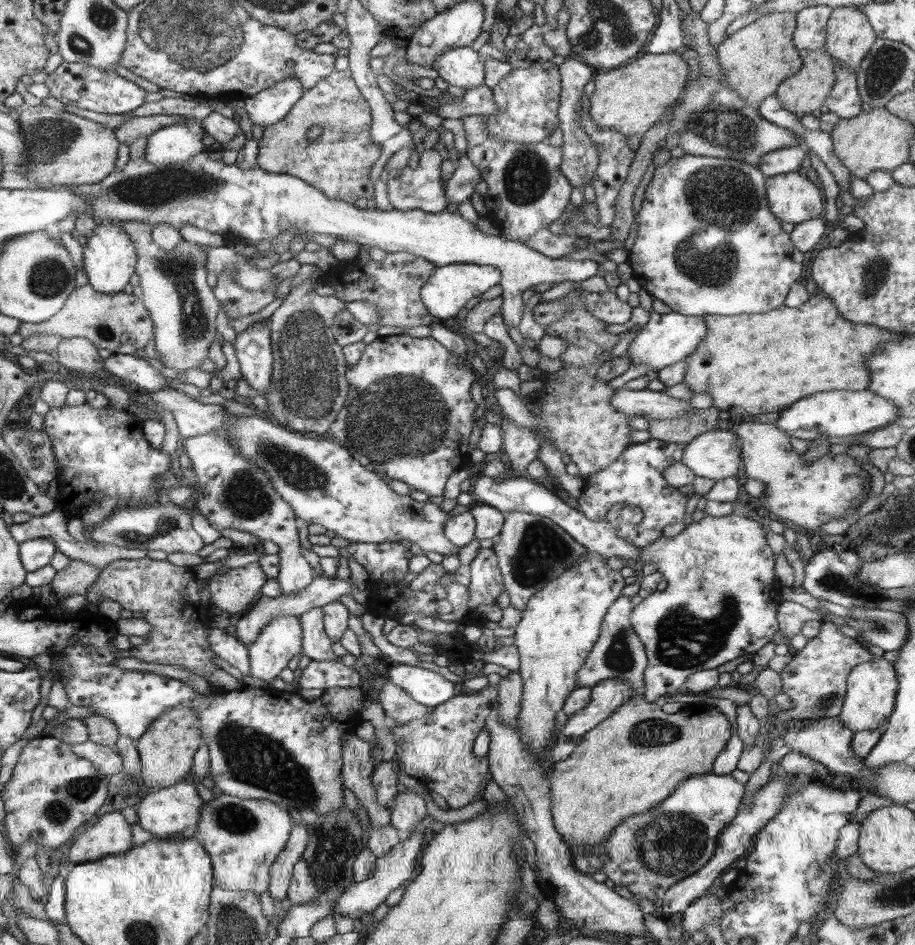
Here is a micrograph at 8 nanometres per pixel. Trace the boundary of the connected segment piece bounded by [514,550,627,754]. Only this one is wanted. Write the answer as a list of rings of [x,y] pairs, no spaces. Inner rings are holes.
[[[587,550],[587,553],[574,563],[574,567],[566,570],[566,573],[558,576],[558,579],[552,580],[544,589],[529,598],[525,611],[521,614],[521,620],[514,628],[516,630],[514,645],[520,655],[518,671],[523,678],[523,693],[517,728],[525,748],[536,754],[544,754],[544,750],[548,746],[546,740],[550,740],[550,736],[556,730],[556,726],[554,726],[556,712],[562,710],[570,693],[579,687],[575,674],[582,668],[590,651],[594,648],[594,643],[597,642],[601,631],[603,618],[610,605],[614,604],[619,596],[622,596],[622,589],[627,586],[621,572],[612,570],[606,562],[607,559],[597,552]]]

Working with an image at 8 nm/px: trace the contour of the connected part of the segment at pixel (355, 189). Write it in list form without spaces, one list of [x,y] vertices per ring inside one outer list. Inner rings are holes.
[[[349,69],[345,71],[335,70],[332,75],[322,79],[316,87],[304,91],[301,100],[281,120],[280,123],[265,127],[263,136],[258,141],[257,166],[264,168],[266,172],[274,174],[289,174],[296,176],[306,184],[312,184],[320,192],[324,192],[330,200],[343,200],[353,204],[358,198],[374,198],[374,186],[370,181],[371,167],[380,158],[382,145],[375,144],[372,139],[370,122],[370,106],[365,100],[364,94],[357,87]],[[313,126],[322,127],[322,134],[318,138],[308,140],[306,133]]]

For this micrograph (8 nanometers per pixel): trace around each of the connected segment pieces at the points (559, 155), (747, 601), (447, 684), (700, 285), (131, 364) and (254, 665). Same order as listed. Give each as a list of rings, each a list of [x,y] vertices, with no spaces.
[[[463,116],[467,134],[467,157],[479,168],[487,184],[484,194],[488,215],[501,229],[506,240],[526,243],[540,228],[556,222],[569,205],[573,186],[561,170],[564,152],[546,140],[523,143],[493,137],[485,129],[483,116]]]
[[[732,514],[722,517],[714,517],[705,515],[702,520],[693,522],[686,526],[686,528],[676,536],[662,535],[658,540],[652,544],[641,548],[641,558],[644,564],[649,562],[656,562],[658,570],[662,574],[663,580],[668,583],[668,587],[664,591],[653,592],[647,596],[642,602],[632,609],[631,621],[634,630],[642,639],[647,654],[647,667],[643,679],[645,680],[645,687],[642,690],[644,698],[649,703],[654,703],[660,696],[671,696],[678,694],[682,690],[688,677],[699,670],[716,669],[725,662],[732,662],[734,658],[746,656],[746,654],[755,654],[760,648],[766,646],[768,642],[773,642],[774,634],[779,630],[779,622],[777,619],[778,605],[781,603],[782,585],[777,581],[775,573],[777,553],[774,552],[767,540],[767,530],[760,524],[748,516],[739,516]]]
[[[390,663],[385,671],[394,686],[399,686],[416,702],[427,707],[444,704],[460,691],[452,681],[432,671],[432,667],[428,665]]]
[[[684,155],[672,157],[666,164],[655,169],[654,175],[644,192],[642,209],[635,215],[638,223],[637,238],[632,248],[627,251],[627,263],[632,267],[634,280],[637,280],[651,299],[661,300],[676,312],[684,316],[736,316],[770,312],[785,305],[785,296],[790,292],[794,282],[804,272],[807,264],[807,254],[800,252],[792,243],[790,234],[782,229],[782,222],[770,210],[765,191],[766,176],[757,166],[743,160],[729,158],[714,158],[711,156]]]
[[[117,354],[104,357],[104,359],[105,368],[110,374],[114,374],[122,380],[128,380],[135,389],[139,387],[142,391],[153,393],[169,387],[166,385],[166,378],[160,374],[158,369],[135,354]]]
[[[293,614],[275,618],[266,624],[259,632],[258,638],[248,646],[250,674],[260,680],[277,678],[278,674],[288,666],[290,658],[294,658],[302,650],[303,637],[304,632],[300,628],[300,622]]]

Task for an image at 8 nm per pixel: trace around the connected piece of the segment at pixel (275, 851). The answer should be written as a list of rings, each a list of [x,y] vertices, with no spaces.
[[[225,792],[215,797],[213,801],[205,804],[199,818],[199,830],[194,837],[202,837],[205,849],[213,857],[214,876],[219,885],[225,890],[251,890],[256,894],[262,894],[269,890],[269,883],[272,881],[272,866],[279,854],[287,846],[291,838],[294,822],[287,809],[281,805],[274,804],[268,800],[249,798],[242,800],[236,796],[230,796]]]

